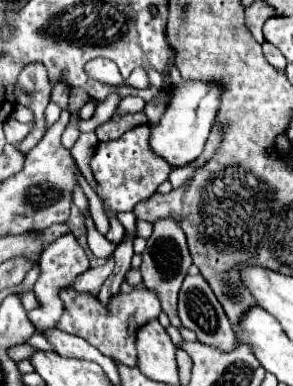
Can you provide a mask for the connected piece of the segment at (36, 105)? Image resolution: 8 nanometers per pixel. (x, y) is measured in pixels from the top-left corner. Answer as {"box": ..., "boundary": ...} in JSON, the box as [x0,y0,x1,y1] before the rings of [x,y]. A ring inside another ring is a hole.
{"box":[16,64,52,154],"boundary":[[[30,64],[22,70],[18,84],[16,84],[16,94],[18,94],[18,104],[24,104],[34,112],[34,130],[18,144],[20,152],[28,154],[30,152],[30,140],[40,140],[44,136],[44,108],[50,102],[52,86],[46,76],[44,64]]]}

